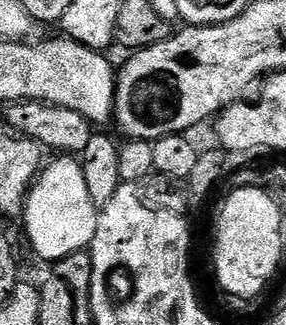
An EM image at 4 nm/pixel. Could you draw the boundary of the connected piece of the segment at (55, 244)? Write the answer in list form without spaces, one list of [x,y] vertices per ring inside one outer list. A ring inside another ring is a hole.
[[[58,156],[58,159],[47,165],[39,173],[36,181],[31,185],[24,203],[24,219],[26,218],[26,238],[30,246],[43,258],[47,264],[55,264],[62,258],[85,251],[90,245],[92,236],[96,232],[99,207],[92,204],[88,196],[88,188],[84,185],[81,161],[74,156]]]

